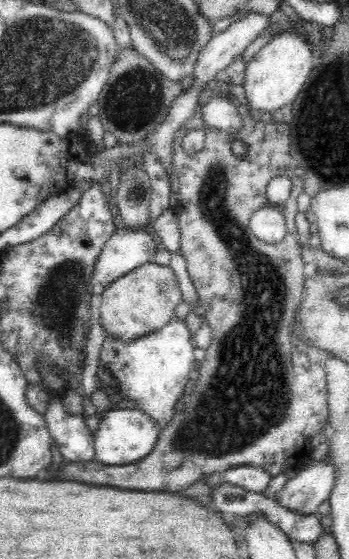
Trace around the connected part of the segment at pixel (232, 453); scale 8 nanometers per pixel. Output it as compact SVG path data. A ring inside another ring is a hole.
M212 83L210 88L204 95L200 96L199 105L202 106L206 103L206 100L214 96L220 96L221 98L226 98L230 100L238 114L242 119L242 127L236 131L236 133L226 133L225 131L219 131L219 129L209 127L205 125L203 116L200 113L200 110L196 110L196 113L193 115L193 118L185 125L185 128L182 128L175 135L175 142L173 143L174 148L174 159L173 165L176 173L176 177L179 183L179 200L174 206L173 211L178 215L179 221L179 232L181 237L181 253L184 256L186 261L186 270L188 270L188 275L192 280L194 288L196 288L196 293L200 296L204 309L206 310L206 319L209 327L212 331L212 341L211 345L205 350L205 360L200 363L198 366L199 377L195 378L193 385L193 393L187 399L190 400L189 403L183 402L180 409L177 411L176 415L167 423L166 427L160 428L158 439L152 448L152 451L130 465L119 465L119 466L109 466L104 465L96 461L96 459L90 459L90 461L62 461L58 467L46 467L42 477L54 479L54 480L68 480L68 481L77 481L83 484L88 484L91 486L108 486L108 487L117 487L118 489L124 490L138 490L138 491L170 491L177 492L182 487L188 487L194 481L198 481L200 477L207 477L210 473L214 471L219 471L223 473L225 470L238 465L248 465L248 466L257 466L264 467L264 472L266 472L270 477L274 477L279 473L284 473L286 468L296 468L301 467L302 463L310 457L311 448L309 446L310 440L314 437L315 434L324 432L326 429L326 417L329 415L328 410L328 390L327 390L327 375L325 372L325 367L322 361L322 352L308 346L303 341L299 341L297 337L292 337L294 327L294 315L296 315L296 309L302 302L304 297L303 284L305 275L303 273L303 260L300 256L300 243L302 242L302 237L298 234L295 226L295 215L299 212L297 208L297 199L300 193L302 194L304 187L304 180L294 174L293 168L293 159L291 156L291 135L288 120L277 120L270 123L264 123L261 121L255 121L251 118L251 114L245 109L245 105L240 103L240 100L236 99L236 96L232 93L224 92L224 89L228 89L228 83ZM201 129L204 131L204 143L202 149L197 153L188 155L186 151L182 148L182 139L192 130ZM232 141L244 141L248 145L249 153L248 156L244 159L236 158L232 154ZM286 175L288 179L293 183L292 197L286 199L282 205L276 205L276 208L282 212L282 215L285 219L285 224L287 225L286 239L284 241L279 241L278 243L266 243L265 241L260 241L249 229L249 219L257 209L262 207L271 207L268 197L266 197L266 185L271 179L275 177Z

